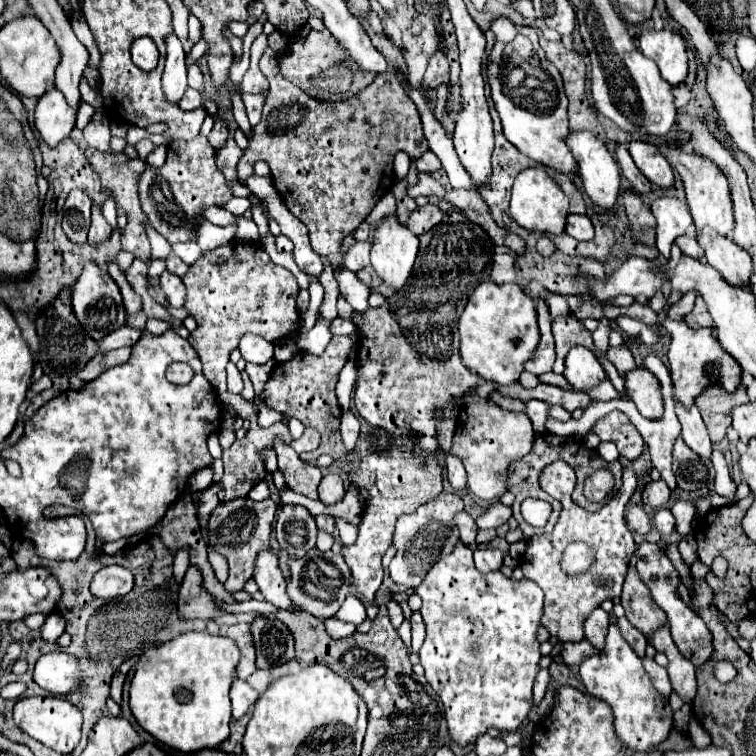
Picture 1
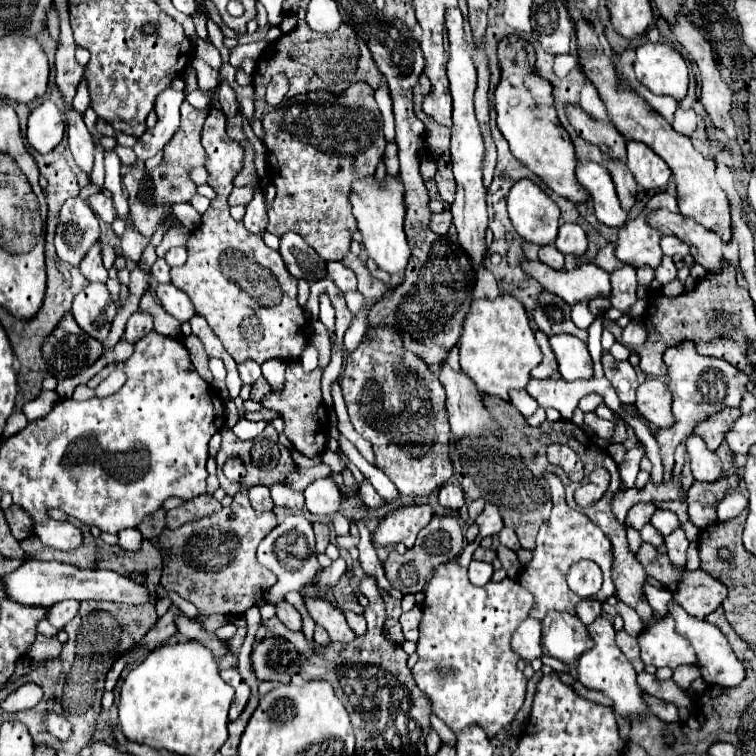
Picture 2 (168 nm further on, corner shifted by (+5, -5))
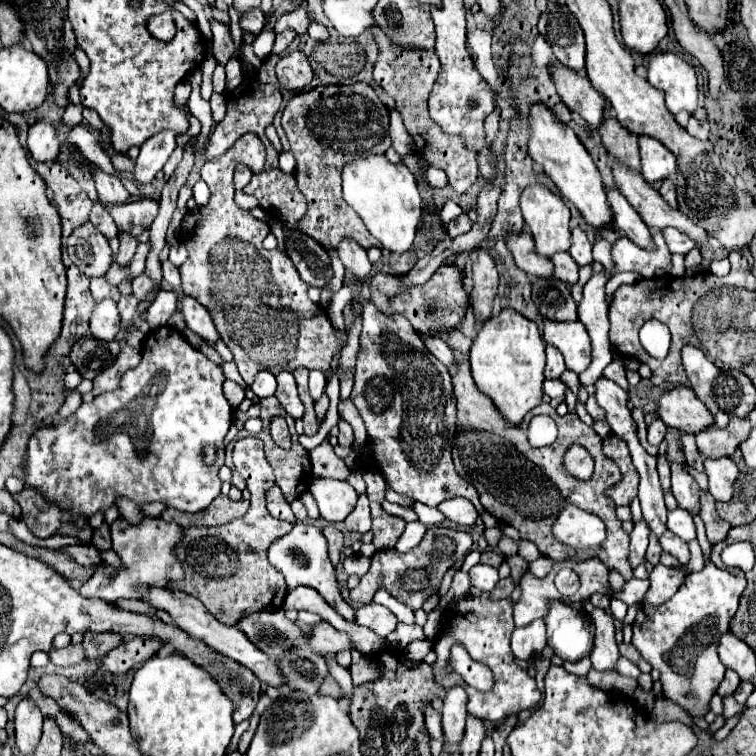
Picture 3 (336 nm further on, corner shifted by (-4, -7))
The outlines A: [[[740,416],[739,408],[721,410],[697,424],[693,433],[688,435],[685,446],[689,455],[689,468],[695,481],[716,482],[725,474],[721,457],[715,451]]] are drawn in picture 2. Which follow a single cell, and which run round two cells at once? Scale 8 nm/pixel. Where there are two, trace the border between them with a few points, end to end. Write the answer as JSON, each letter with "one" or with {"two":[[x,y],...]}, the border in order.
{"A":{"two":[[693,433],[710,450],[714,451]]}}

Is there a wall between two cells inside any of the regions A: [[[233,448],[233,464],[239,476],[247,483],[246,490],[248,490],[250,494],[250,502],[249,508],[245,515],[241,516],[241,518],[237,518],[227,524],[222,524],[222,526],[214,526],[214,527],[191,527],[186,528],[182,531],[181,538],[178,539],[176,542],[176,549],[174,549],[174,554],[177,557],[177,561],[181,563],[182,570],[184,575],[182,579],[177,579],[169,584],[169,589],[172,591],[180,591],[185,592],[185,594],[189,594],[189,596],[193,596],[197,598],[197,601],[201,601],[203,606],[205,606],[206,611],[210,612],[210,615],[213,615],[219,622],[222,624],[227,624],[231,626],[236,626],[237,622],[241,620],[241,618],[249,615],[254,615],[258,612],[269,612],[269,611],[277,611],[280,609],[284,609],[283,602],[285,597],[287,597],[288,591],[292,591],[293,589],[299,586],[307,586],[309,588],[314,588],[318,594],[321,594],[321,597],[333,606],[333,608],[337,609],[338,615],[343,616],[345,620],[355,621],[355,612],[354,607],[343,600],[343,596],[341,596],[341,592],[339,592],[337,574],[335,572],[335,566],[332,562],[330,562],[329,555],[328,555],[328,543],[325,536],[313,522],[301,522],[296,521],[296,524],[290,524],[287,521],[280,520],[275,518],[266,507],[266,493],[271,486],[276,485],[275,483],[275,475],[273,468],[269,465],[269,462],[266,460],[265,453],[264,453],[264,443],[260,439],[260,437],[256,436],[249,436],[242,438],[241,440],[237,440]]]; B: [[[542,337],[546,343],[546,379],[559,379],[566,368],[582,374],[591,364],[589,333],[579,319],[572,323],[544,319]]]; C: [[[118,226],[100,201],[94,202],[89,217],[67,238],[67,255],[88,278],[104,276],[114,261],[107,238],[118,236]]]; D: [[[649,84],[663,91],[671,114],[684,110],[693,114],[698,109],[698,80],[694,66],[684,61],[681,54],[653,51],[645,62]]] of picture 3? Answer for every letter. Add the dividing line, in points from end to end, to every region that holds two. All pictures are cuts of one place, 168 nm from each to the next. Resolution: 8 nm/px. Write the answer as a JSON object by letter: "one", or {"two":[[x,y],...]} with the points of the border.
{"A":{"two":[[293,525],[268,547],[266,553],[268,561],[281,574],[288,590]]},"B":{"two":[[546,344],[551,343],[558,349],[566,367]]},"C":{"two":[[88,218],[97,228],[106,238]]},"D":"one"}

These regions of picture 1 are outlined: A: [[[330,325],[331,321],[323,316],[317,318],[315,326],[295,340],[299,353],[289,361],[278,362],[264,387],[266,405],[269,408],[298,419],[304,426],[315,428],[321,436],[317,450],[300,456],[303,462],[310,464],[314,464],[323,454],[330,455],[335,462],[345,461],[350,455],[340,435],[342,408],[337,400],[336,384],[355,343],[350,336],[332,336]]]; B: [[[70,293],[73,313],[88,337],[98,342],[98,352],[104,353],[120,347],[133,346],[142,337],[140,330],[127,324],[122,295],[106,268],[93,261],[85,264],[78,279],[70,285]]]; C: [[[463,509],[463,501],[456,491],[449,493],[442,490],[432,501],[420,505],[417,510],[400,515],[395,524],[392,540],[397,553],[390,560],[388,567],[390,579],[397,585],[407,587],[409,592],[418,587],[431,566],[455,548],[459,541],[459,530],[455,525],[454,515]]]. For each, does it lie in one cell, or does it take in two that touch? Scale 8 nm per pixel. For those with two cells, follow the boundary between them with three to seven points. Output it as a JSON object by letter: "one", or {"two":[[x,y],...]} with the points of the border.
{"A":{"two":[[332,336],[321,353],[314,354],[302,349],[300,350]]},"B":{"two":[[126,324],[109,332],[98,342]]},"C":"one"}

